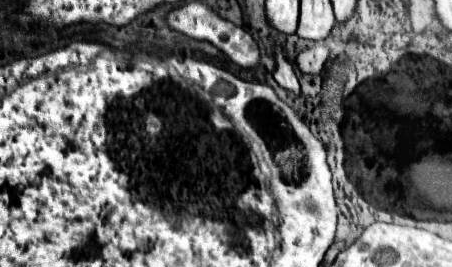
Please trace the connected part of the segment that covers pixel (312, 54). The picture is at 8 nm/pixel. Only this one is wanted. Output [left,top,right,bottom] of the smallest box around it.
[295,43,331,75]

